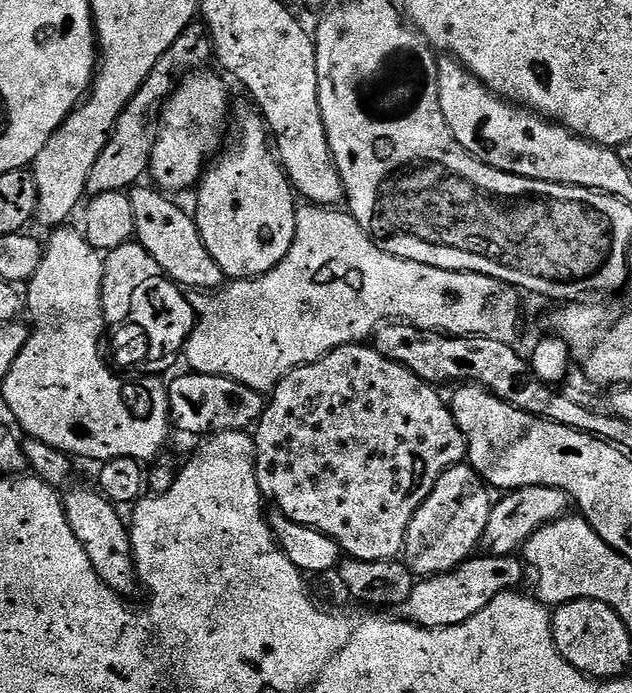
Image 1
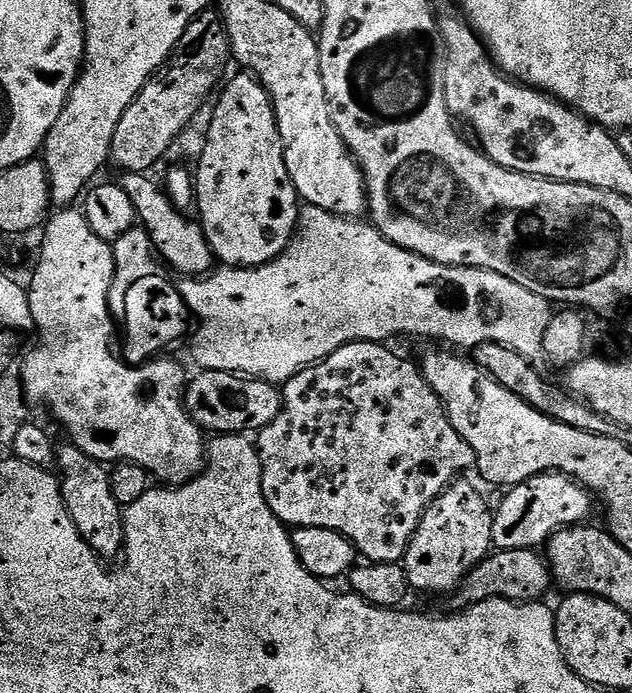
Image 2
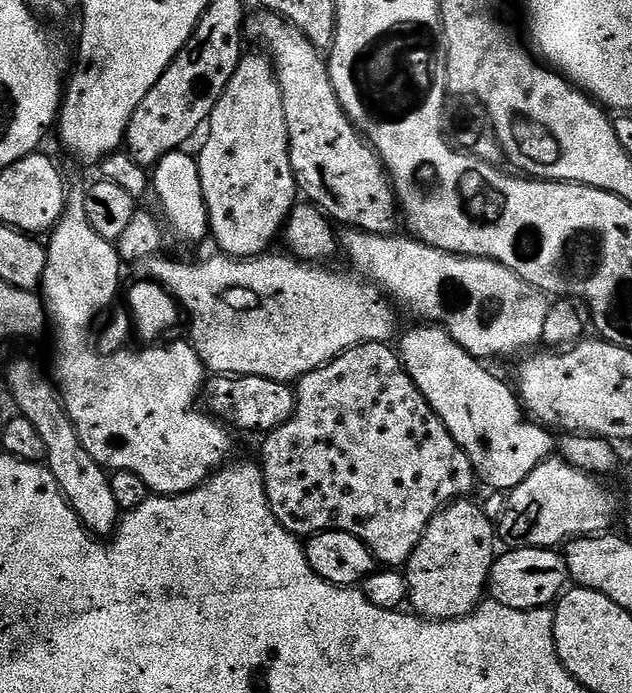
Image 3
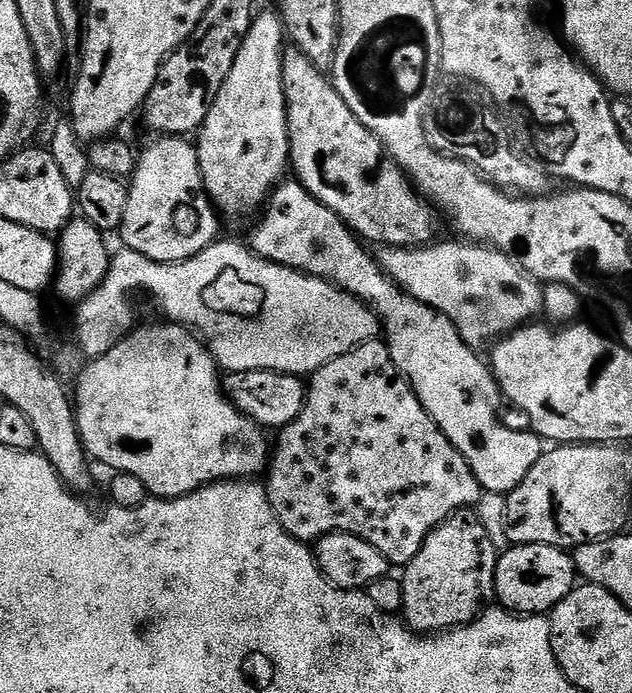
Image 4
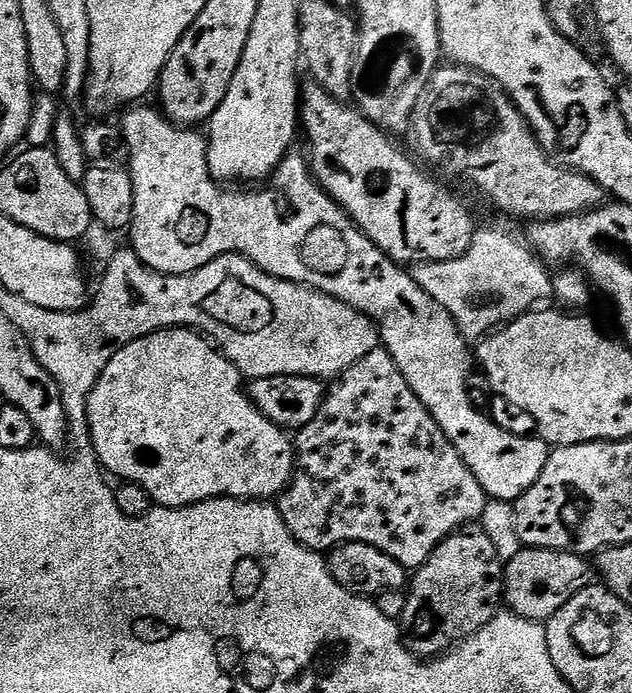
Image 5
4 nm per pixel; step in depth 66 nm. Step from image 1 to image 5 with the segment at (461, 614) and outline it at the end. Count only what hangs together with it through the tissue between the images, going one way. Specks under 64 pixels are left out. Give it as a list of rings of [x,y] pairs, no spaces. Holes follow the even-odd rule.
[[[525,548],[504,565],[504,598],[516,615],[527,620],[548,621],[574,594],[589,587],[594,568],[585,557],[574,552],[557,552],[554,548]]]

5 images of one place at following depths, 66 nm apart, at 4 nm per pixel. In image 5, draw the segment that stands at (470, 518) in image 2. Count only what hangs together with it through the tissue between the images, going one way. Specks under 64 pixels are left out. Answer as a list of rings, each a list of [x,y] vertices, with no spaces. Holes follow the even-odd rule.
[[[468,526],[448,536],[426,558],[422,567],[411,573],[406,589],[408,601],[402,617],[402,639],[408,651],[417,658],[436,658],[457,645],[468,636],[473,636],[486,622],[490,622],[501,611],[504,598],[504,565],[498,550],[480,526]]]

